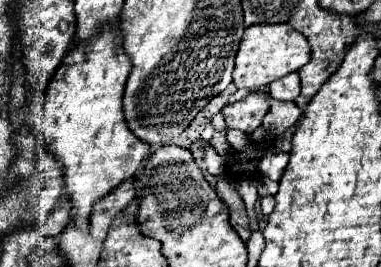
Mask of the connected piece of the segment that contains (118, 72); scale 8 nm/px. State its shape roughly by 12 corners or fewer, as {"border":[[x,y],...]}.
{"border":[[119,27],[65,55],[43,97],[71,223],[149,155],[123,121]]}

